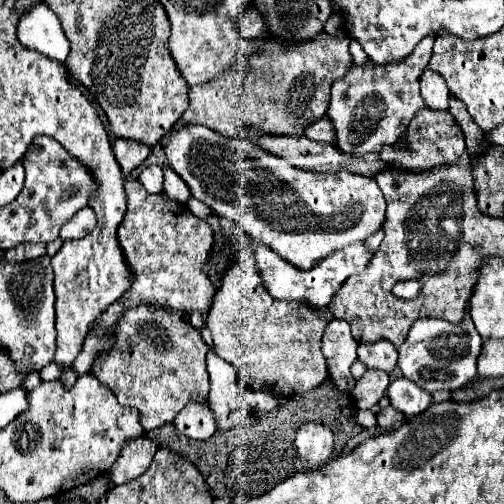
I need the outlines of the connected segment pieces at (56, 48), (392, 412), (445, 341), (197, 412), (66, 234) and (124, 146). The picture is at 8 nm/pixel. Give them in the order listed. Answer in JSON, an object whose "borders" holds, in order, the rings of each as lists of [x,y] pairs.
{"borders":[[[[39,2],[25,16],[21,16],[17,34],[23,46],[37,50],[61,64],[69,54],[69,40],[65,38],[59,20],[43,2]]],[[[393,406],[389,408],[383,408],[379,414],[377,414],[377,422],[379,422],[379,428],[383,430],[393,430],[397,424],[401,424],[405,420],[405,414],[395,410]]],[[[465,314],[459,324],[437,318],[417,320],[417,324],[413,324],[413,328],[409,330],[405,344],[401,344],[399,348],[399,368],[407,380],[415,382],[427,392],[453,392],[477,378],[477,358],[481,352],[481,344],[483,340],[477,334],[469,314]]],[[[189,402],[177,414],[175,428],[193,440],[207,440],[217,430],[211,408],[207,404],[199,404],[199,402]]],[[[81,208],[67,224],[63,224],[61,228],[61,238],[63,240],[75,240],[75,238],[81,238],[85,234],[89,234],[93,228],[95,228],[95,214],[91,208]]],[[[117,138],[111,144],[115,160],[119,162],[123,174],[129,174],[133,168],[137,168],[139,164],[143,164],[143,160],[151,154],[149,146],[143,146],[141,142],[135,140],[125,140],[125,138]]]]}

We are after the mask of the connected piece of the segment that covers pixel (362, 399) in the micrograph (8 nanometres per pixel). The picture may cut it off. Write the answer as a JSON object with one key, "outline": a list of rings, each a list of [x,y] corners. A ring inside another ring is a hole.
{"outline":[[[375,368],[367,370],[365,376],[357,380],[353,388],[353,398],[361,410],[369,410],[385,396],[387,386],[389,386],[387,372],[381,372]]]}

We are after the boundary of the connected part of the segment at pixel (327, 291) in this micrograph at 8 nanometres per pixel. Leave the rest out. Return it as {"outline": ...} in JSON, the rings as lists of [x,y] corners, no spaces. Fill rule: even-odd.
{"outline":[[[249,238],[249,244],[251,244],[251,250],[255,252],[255,260],[259,264],[261,278],[263,278],[263,284],[265,284],[267,292],[273,298],[279,298],[279,300],[301,300],[301,302],[307,302],[313,308],[325,308],[331,302],[331,298],[337,294],[337,290],[341,288],[341,284],[349,276],[359,274],[359,270],[365,270],[367,264],[373,258],[373,250],[369,250],[365,242],[357,242],[357,244],[351,244],[347,248],[341,248],[337,252],[329,254],[315,268],[311,268],[311,270],[305,272],[305,270],[295,268],[293,264],[289,264],[281,256],[273,254],[271,248],[265,248],[263,244],[253,242],[253,238]]]}

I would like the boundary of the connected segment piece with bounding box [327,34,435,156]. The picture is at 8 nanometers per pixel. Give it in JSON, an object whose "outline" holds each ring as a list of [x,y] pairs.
{"outline":[[[433,34],[425,36],[407,58],[393,64],[378,65],[368,60],[362,65],[353,65],[331,86],[327,116],[335,128],[337,150],[353,156],[365,156],[369,152],[379,154],[383,146],[395,144],[405,134],[411,118],[425,108],[419,94],[419,76],[433,56],[433,42]]]}

